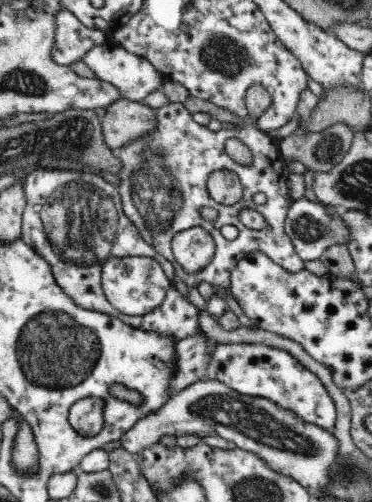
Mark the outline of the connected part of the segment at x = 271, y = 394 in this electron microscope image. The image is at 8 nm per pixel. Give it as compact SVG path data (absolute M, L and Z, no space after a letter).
M219 344L215 346L211 364L205 374L207 380L219 380L227 388L241 392L243 396L267 398L273 404L293 410L309 424L321 426L333 432L337 422L337 408L321 378L309 368L301 366L289 352L263 346L263 344Z

